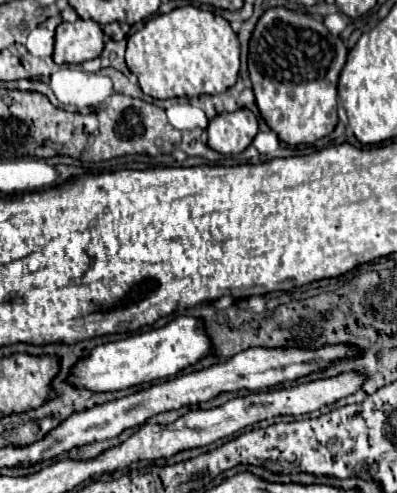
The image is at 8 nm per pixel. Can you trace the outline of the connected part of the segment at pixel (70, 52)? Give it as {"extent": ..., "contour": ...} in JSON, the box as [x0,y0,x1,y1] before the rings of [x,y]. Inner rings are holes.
{"extent":[54,18,104,64],"contour":[[[78,18],[74,24],[62,22],[56,28],[54,62],[56,64],[82,64],[98,58],[104,48],[104,34],[94,20]]]}

